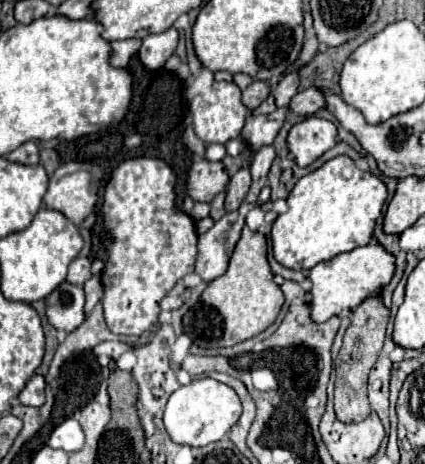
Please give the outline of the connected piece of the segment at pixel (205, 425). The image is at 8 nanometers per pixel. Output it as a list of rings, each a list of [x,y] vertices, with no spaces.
[[[201,377],[201,379],[191,381],[189,385],[179,387],[169,397],[163,421],[165,421],[165,429],[167,429],[169,437],[175,443],[203,447],[203,445],[221,441],[229,433],[229,429],[237,423],[239,415],[241,415],[241,401],[239,401],[237,393],[231,387],[219,383],[211,377]]]

